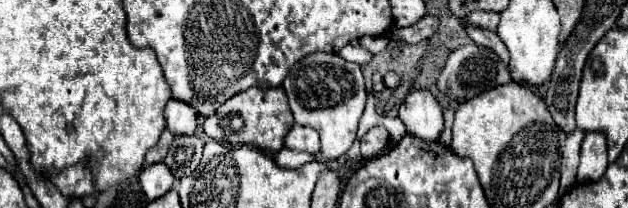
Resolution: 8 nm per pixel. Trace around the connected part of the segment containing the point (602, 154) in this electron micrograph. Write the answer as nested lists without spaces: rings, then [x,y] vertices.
[[[586,134],[580,150],[580,168],[578,182],[598,180],[608,168],[606,158],[606,138],[602,134]]]

